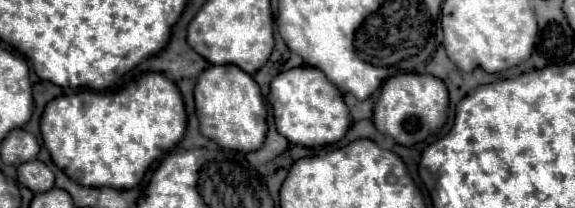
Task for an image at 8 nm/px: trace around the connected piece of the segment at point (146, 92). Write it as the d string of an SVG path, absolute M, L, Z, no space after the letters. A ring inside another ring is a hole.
M155 71L141 75L137 81L129 83L125 89L117 93L77 91L71 95L61 95L51 103L47 103L45 113L41 117L43 145L51 153L53 163L79 185L113 187L113 189L135 187L143 179L151 163L161 155L165 155L183 139L185 127L187 127L187 115L177 85L163 73Z

